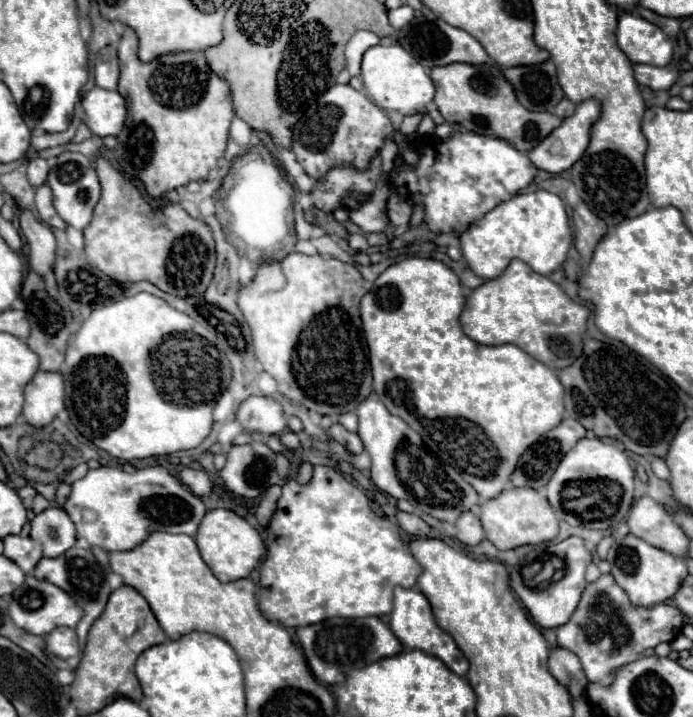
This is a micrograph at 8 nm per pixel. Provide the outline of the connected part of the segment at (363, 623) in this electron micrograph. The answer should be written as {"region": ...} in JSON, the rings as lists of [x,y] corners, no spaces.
{"region":[[[335,617],[323,623],[299,627],[297,637],[315,679],[325,685],[343,683],[345,675],[349,675],[353,667],[361,669],[365,667],[365,663],[375,663],[377,659],[385,659],[389,655],[397,655],[403,651],[401,643],[397,641],[389,625],[383,623],[379,617],[363,617],[363,619]]]}

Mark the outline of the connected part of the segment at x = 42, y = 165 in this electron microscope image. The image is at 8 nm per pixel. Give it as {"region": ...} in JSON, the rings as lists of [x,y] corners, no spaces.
{"region":[[[37,157],[37,159],[31,159],[29,161],[29,169],[27,169],[27,179],[33,187],[39,187],[45,183],[47,179],[47,173],[49,173],[49,165],[45,159]]]}

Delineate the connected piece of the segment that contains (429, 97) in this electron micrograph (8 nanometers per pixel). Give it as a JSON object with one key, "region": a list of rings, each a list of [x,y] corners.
{"region":[[[375,45],[369,47],[363,55],[361,79],[365,83],[369,99],[385,111],[395,111],[401,115],[413,115],[417,111],[425,111],[433,101],[433,81],[427,71],[409,55],[401,45]]]}

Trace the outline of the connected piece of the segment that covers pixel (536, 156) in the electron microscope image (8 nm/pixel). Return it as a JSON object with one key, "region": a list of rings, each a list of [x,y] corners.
{"region":[[[589,99],[589,101],[583,101],[577,105],[577,111],[573,117],[567,117],[561,127],[557,127],[547,139],[543,139],[533,151],[529,151],[529,159],[535,163],[537,169],[543,169],[547,173],[553,173],[553,175],[559,175],[563,171],[567,171],[573,163],[577,163],[587,145],[589,145],[589,127],[595,123],[595,119],[599,117],[599,103]]]}

